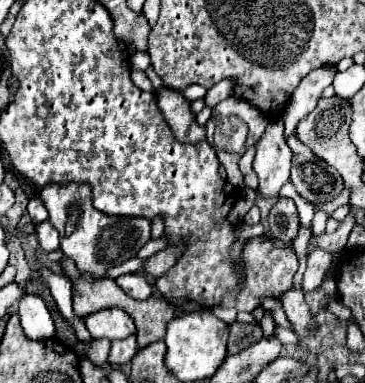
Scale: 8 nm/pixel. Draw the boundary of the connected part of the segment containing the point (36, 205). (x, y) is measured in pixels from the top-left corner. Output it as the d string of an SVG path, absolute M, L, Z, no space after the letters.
M32 197L32 199L28 201L28 213L30 213L30 217L32 217L32 221L34 221L36 225L48 219L48 211L46 211L46 207L44 207L44 203L42 203L40 197Z

